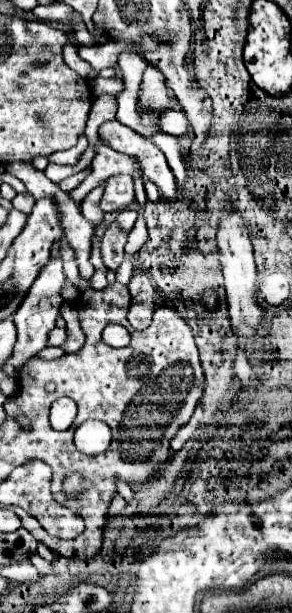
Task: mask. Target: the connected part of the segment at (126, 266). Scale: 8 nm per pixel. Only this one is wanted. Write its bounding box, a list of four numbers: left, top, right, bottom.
[115,259,133,285]

